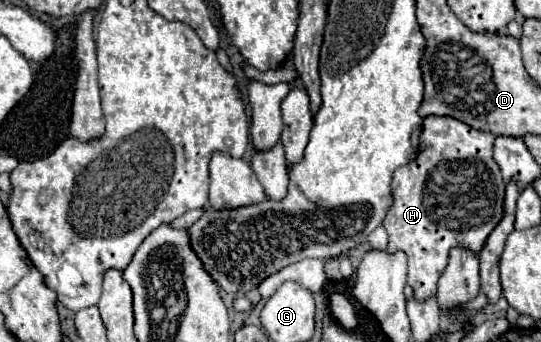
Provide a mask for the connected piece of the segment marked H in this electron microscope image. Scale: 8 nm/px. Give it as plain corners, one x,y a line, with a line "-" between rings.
426,116
420,134
418,156
414,162
400,166
392,178
394,204
384,218
384,228
390,236
388,252
404,252
408,256
408,284
414,288
416,300
426,300
436,294
436,284
444,268
448,266
448,252
454,246
468,248
478,254
504,216
504,192
506,182
498,164
492,158
492,146
496,136
490,132
474,130
472,126
452,116

